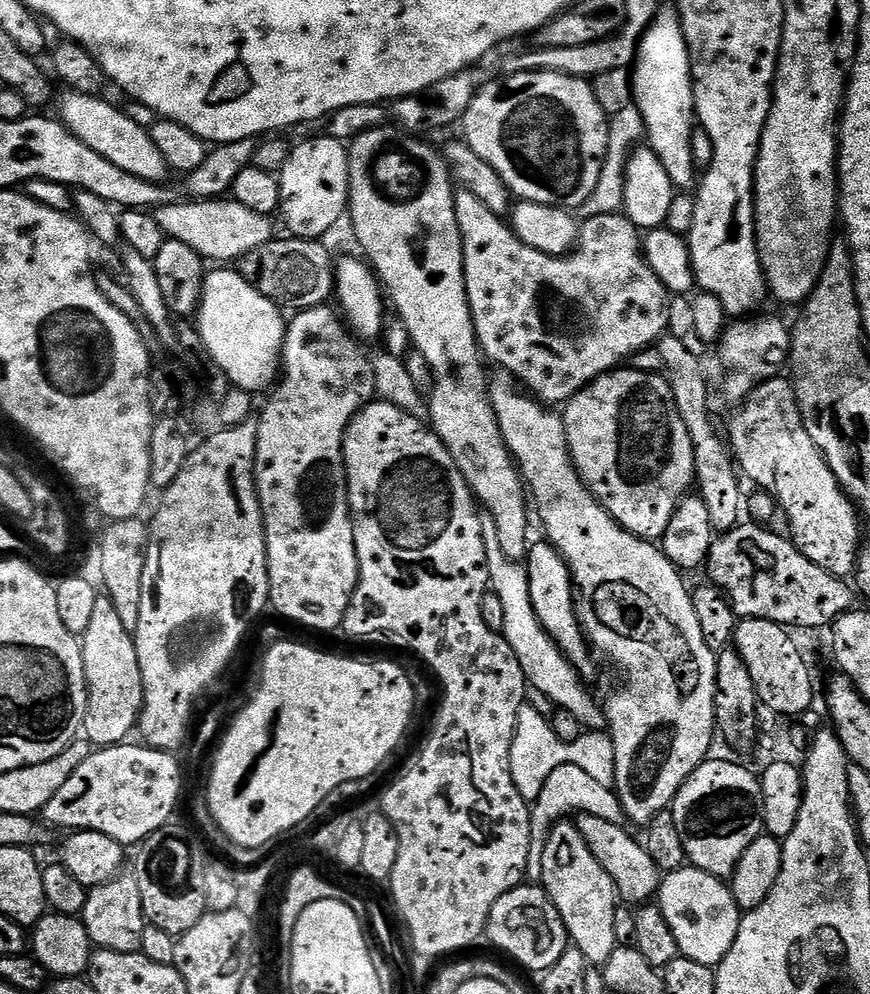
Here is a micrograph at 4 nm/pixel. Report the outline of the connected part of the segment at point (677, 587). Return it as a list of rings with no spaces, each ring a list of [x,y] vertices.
[[[500,370],[495,373],[488,381],[488,397],[492,403],[492,409],[498,422],[498,430],[508,447],[508,453],[512,459],[534,501],[534,512],[540,515],[540,520],[544,523],[544,532],[547,543],[559,552],[565,562],[568,563],[568,570],[572,573],[572,583],[574,585],[574,596],[578,601],[578,619],[580,627],[591,647],[597,653],[601,652],[614,667],[620,668],[624,675],[624,688],[616,688],[608,696],[608,704],[603,705],[604,713],[608,715],[607,733],[614,742],[614,762],[616,763],[616,782],[614,791],[616,797],[620,799],[620,804],[624,807],[624,815],[629,821],[640,826],[646,826],[650,821],[665,811],[671,805],[672,800],[678,794],[678,790],[688,779],[690,774],[699,764],[703,764],[709,759],[712,748],[712,735],[717,735],[716,711],[714,710],[714,698],[716,697],[716,657],[710,646],[706,646],[706,638],[702,638],[702,626],[698,626],[698,614],[694,614],[694,602],[690,588],[684,585],[685,577],[679,568],[675,568],[668,559],[665,558],[663,551],[653,541],[638,538],[632,532],[628,532],[619,524],[612,515],[600,505],[599,500],[592,495],[592,491],[584,485],[583,478],[578,474],[575,464],[572,462],[572,451],[568,449],[568,435],[564,425],[563,415],[559,411],[553,410],[549,405],[539,401],[535,396],[518,387],[515,376]]]

